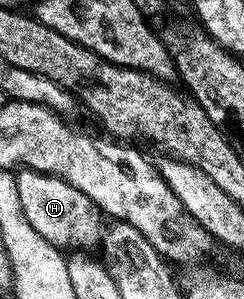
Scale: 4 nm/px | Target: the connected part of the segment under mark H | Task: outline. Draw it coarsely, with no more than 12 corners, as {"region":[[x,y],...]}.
{"region":[[21,168],[22,211],[60,251],[101,240],[102,213],[61,177]]}

